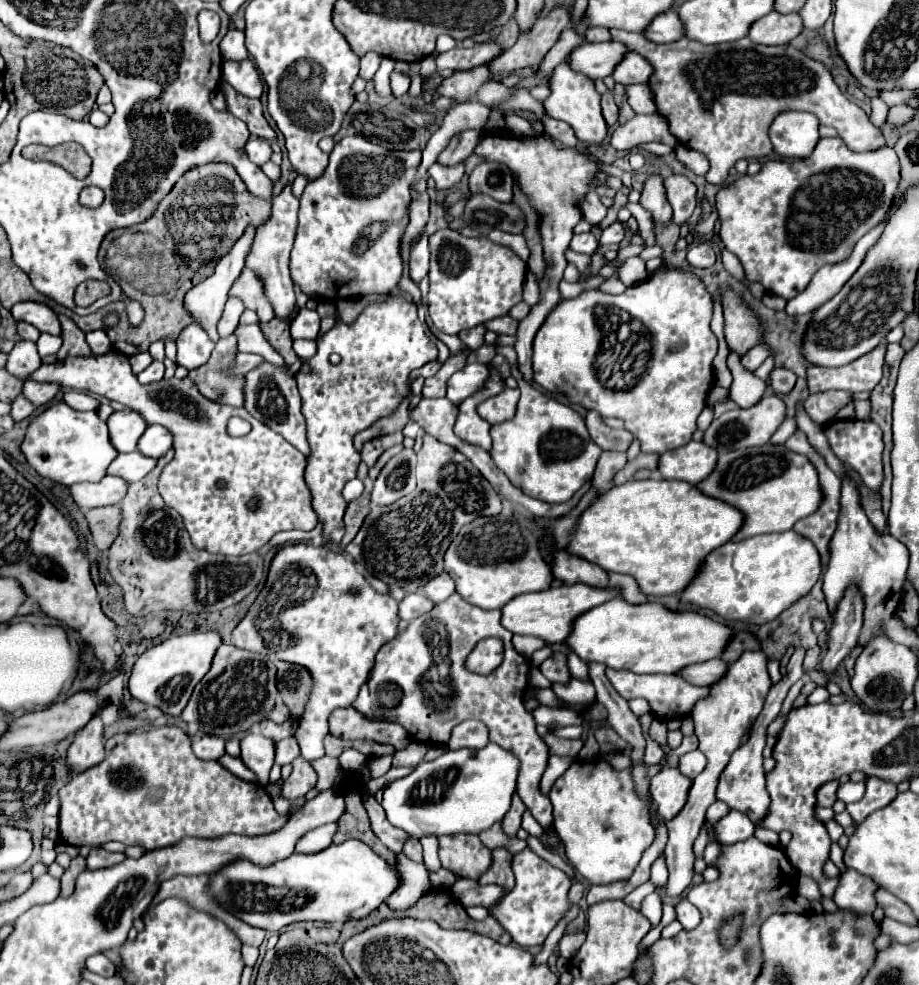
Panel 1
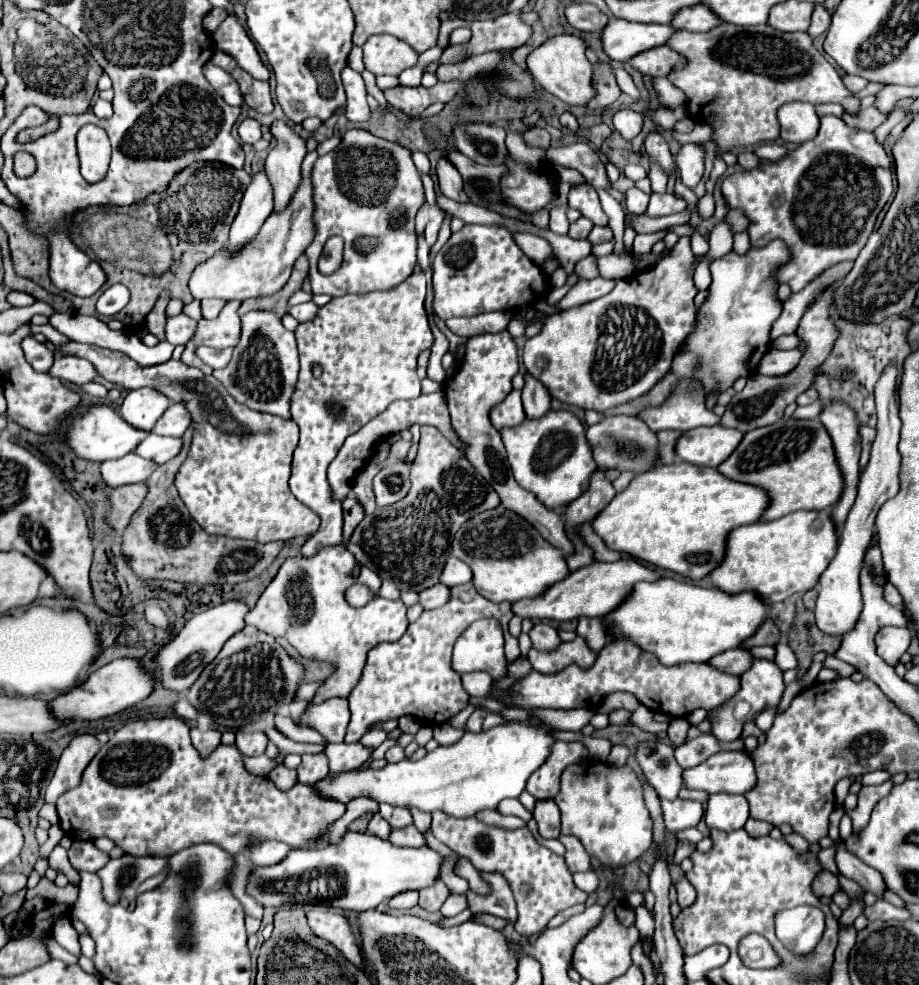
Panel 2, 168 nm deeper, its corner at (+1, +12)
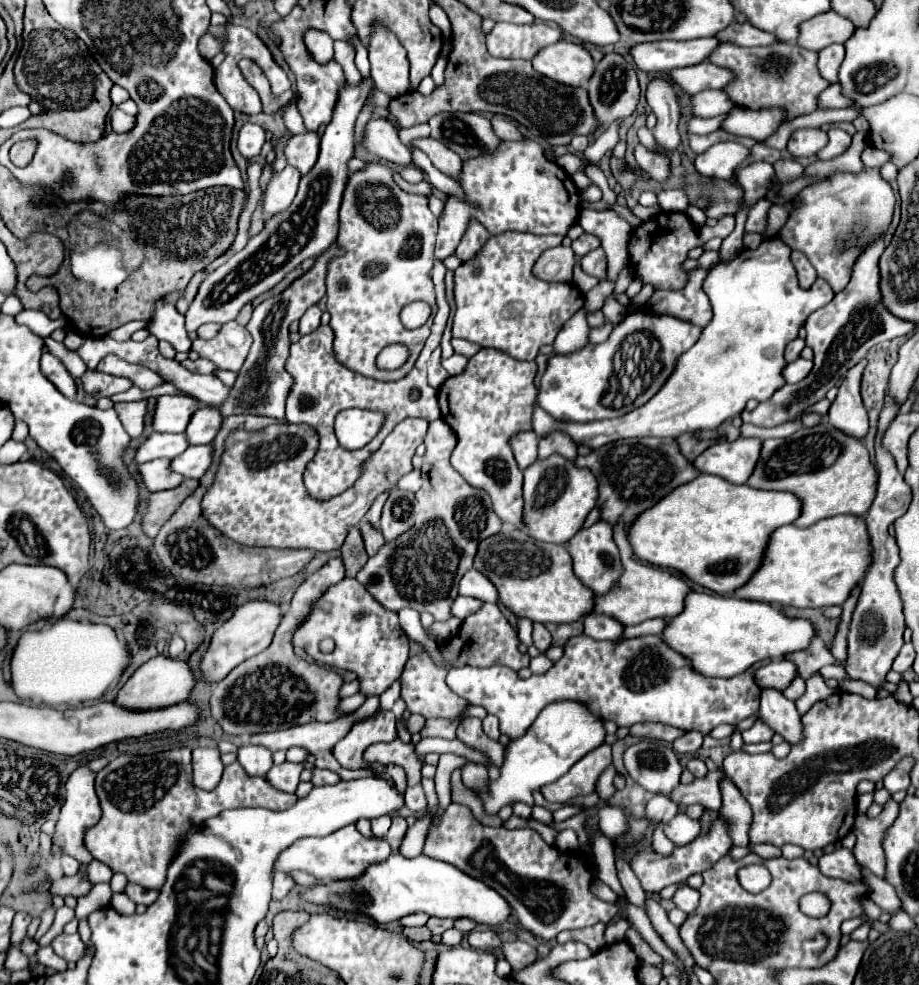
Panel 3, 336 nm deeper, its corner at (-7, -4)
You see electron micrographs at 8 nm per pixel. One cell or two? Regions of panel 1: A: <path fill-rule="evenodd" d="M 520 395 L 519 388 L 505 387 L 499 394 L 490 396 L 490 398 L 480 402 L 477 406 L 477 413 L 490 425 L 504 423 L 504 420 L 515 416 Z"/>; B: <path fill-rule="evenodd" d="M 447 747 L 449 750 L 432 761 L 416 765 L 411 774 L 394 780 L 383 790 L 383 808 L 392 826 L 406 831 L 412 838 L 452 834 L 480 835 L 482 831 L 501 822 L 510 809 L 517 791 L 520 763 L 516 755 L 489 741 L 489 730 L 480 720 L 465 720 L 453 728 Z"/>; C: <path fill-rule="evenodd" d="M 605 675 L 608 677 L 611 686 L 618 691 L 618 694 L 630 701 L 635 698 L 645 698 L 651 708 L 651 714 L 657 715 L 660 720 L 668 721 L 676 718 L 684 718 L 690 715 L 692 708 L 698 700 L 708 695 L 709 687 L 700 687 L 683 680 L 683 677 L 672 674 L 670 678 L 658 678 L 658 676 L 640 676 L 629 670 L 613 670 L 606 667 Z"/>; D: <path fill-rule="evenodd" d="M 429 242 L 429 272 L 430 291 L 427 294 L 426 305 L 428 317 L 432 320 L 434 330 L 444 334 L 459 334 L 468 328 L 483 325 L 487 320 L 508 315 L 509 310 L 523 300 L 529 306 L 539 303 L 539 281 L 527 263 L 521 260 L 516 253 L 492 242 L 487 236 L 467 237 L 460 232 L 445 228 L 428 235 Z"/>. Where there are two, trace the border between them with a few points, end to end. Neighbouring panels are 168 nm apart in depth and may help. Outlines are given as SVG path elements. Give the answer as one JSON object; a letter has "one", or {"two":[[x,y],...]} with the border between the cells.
{"A":"one","B":{"two":[[489,743],[477,749],[469,747],[449,749]]},"C":"one","D":{"two":[[527,269],[522,278],[522,299]]}}

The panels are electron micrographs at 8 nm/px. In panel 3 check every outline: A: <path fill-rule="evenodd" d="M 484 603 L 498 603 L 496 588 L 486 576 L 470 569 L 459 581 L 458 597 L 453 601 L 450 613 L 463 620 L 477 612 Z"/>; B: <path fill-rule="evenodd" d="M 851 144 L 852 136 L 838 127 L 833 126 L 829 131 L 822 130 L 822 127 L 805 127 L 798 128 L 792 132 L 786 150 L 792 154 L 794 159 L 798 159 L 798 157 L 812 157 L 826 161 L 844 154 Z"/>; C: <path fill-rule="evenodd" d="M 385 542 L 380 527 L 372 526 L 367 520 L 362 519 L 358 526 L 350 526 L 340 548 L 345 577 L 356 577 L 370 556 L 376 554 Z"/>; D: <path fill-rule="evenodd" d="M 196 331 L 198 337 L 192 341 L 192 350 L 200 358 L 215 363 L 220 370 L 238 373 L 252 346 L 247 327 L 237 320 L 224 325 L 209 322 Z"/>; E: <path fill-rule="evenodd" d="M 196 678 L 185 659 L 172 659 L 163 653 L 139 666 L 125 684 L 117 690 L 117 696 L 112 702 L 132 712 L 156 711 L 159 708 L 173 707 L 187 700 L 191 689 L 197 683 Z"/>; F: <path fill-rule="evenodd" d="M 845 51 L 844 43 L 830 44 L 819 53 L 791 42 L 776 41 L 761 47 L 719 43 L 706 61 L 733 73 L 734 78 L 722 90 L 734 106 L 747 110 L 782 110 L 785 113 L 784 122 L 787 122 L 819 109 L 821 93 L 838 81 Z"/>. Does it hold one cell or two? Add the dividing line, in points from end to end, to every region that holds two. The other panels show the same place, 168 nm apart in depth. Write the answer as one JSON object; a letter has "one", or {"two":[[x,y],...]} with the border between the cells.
{"A":{"two":[[458,596],[475,597],[483,603]]},"B":{"two":[[827,131],[827,143],[815,157]]},"C":{"two":[[358,526],[363,547],[369,557]]},"D":{"two":[[222,325],[212,337],[198,337]]},"E":"one","F":{"two":[[818,53],[818,71],[831,83]]}}

